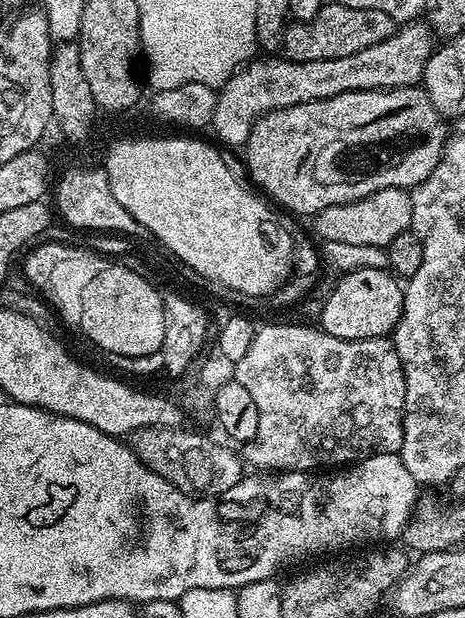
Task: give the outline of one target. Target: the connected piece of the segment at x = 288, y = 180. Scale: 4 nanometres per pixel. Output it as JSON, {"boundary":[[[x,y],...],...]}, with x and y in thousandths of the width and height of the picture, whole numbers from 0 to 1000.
{"boundary":[[[858,139],[849,146],[761,146],[699,162],[649,165],[622,175],[581,178],[578,183],[566,186],[544,201],[544,214],[535,214],[535,227],[527,238],[531,275],[540,280],[542,291],[568,307],[563,312],[585,328],[589,328],[587,325],[602,327],[613,338],[628,340],[634,346],[677,346],[684,340],[708,338],[710,333],[738,333],[744,327],[772,327],[778,320],[781,325],[796,322],[798,316],[828,304],[865,307],[903,301],[923,285],[923,278],[931,278],[931,272],[940,272],[940,265],[948,259],[953,239],[966,228],[961,204],[963,199],[935,180],[931,168],[918,160],[918,154],[908,144],[888,139]]]}

